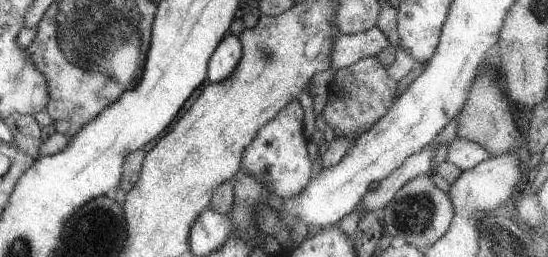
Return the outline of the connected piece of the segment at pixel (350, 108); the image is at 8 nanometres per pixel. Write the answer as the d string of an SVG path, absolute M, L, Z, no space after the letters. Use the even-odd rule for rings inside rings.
M378 56L367 57L353 63L351 66L341 68L327 88L327 101L321 113L326 125L335 131L335 137L356 133L356 138L366 133L383 115L388 113L396 101L396 87L394 81L385 67L380 65Z

